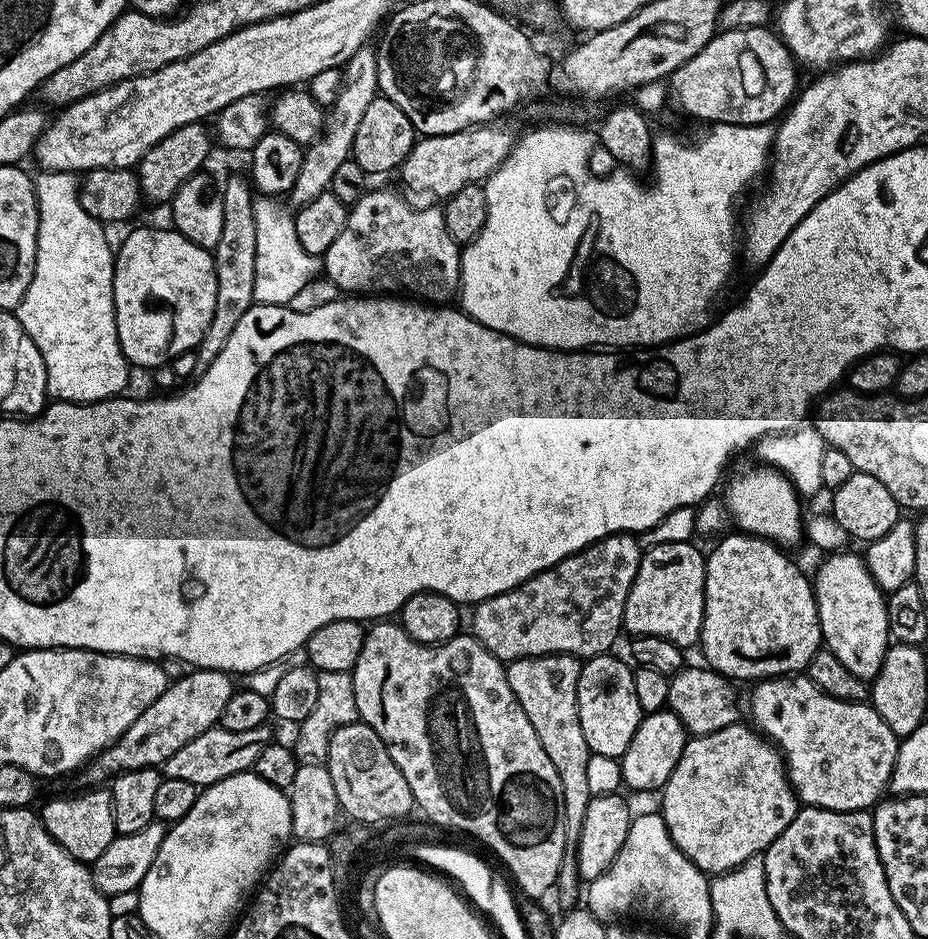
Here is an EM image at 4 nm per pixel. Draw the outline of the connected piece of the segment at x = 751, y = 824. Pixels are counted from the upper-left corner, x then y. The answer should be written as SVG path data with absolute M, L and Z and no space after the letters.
M737 722L722 730L714 730L714 734L692 736L682 750L682 758L678 758L678 766L674 766L674 774L670 774L670 778L664 783L662 789L662 795L664 795L662 815L668 827L670 838L676 843L678 850L682 850L682 854L686 854L686 858L690 858L690 862L697 864L705 874L731 872L739 864L745 864L751 856L764 853L772 845L774 838L778 838L778 834L782 834L782 830L786 830L786 826L790 826L790 822L796 817L798 811L798 797L792 790L792 783L788 780L784 758L780 755L779 747L765 739L755 727L745 724Z

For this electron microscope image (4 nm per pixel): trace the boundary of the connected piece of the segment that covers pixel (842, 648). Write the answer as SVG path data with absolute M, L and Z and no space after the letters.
M851 550L835 551L825 555L820 569L814 575L814 591L816 594L816 609L820 619L820 634L823 647L831 650L834 658L846 666L846 670L858 674L858 678L873 681L886 658L890 647L890 633L888 631L888 602L885 593L874 582L868 565L864 563L863 555L850 552Z

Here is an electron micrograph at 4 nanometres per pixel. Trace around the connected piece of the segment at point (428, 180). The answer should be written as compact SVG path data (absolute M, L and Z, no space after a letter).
M493 122L491 124L481 124L475 128L467 128L454 134L445 136L426 136L417 139L416 145L410 150L410 154L404 159L404 163L398 169L398 176L404 179L404 184L408 188L413 188L416 192L429 192L432 196L447 198L458 194L462 186L480 184L487 181L493 172L497 172L500 163L512 152L514 135L508 128L503 128L503 123Z

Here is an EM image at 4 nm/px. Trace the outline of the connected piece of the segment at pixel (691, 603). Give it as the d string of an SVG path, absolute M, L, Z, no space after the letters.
M680 541L669 544L655 545L647 549L640 557L638 574L630 586L630 594L624 607L625 633L632 632L633 637L661 636L678 647L691 649L700 639L700 627L704 617L704 561L705 553L695 548L695 543Z

